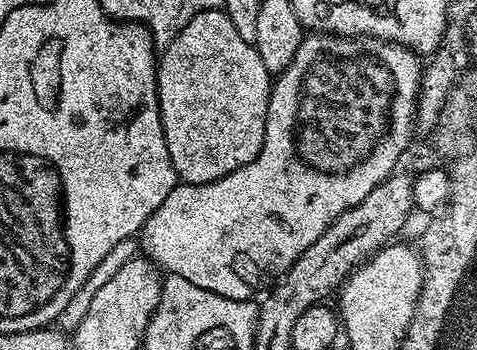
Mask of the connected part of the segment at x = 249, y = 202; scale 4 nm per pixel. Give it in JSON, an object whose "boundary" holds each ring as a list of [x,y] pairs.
{"boundary":[[[319,31],[306,35],[299,50],[295,50],[291,66],[280,72],[272,85],[269,94],[269,117],[259,154],[247,166],[210,184],[177,183],[171,194],[163,198],[163,206],[159,206],[159,210],[155,210],[155,214],[151,214],[151,218],[147,218],[142,226],[139,233],[142,248],[140,251],[168,275],[187,278],[187,282],[195,282],[195,286],[211,290],[223,298],[253,300],[260,288],[268,289],[274,282],[280,281],[289,271],[289,267],[301,257],[303,250],[307,250],[307,246],[311,246],[311,242],[315,242],[315,238],[319,238],[319,234],[323,234],[323,230],[327,230],[327,226],[331,226],[335,218],[339,218],[353,206],[359,206],[359,202],[363,202],[367,194],[371,194],[371,190],[375,190],[386,178],[398,171],[397,163],[413,140],[422,71],[422,57],[412,48],[404,48],[402,44],[395,44],[392,40],[380,40],[374,36],[333,36],[329,32]]]}

